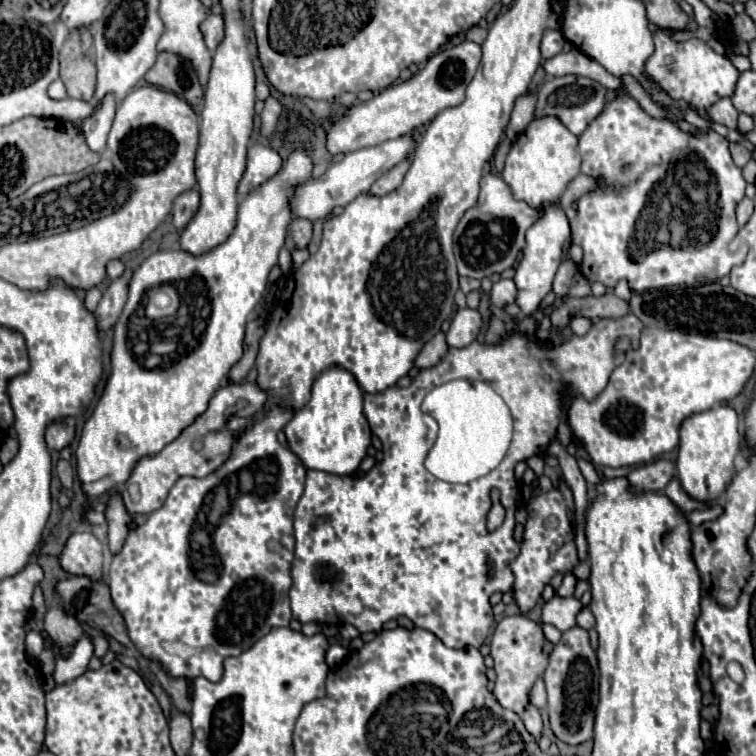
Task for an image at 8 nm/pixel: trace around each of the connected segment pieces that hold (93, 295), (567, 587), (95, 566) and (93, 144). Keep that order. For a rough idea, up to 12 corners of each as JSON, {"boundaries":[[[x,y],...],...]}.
{"boundaries":[[[98,287],[86,292],[84,304],[94,312],[102,298]],[[572,572],[564,574],[560,596],[572,596],[576,576]],[[74,532],[60,554],[72,576],[104,576],[102,544]],[[108,94],[84,120],[82,134],[102,154],[112,126],[116,98]]]}

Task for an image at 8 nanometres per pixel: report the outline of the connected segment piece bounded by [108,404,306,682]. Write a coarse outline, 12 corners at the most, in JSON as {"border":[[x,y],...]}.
{"border":[[274,404],[108,568],[136,648],[218,682],[292,620],[306,468]]}

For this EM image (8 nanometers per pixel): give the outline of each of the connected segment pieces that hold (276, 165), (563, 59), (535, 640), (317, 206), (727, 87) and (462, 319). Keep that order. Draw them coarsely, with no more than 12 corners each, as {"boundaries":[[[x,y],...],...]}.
{"boundaries":[[[266,144],[248,150],[238,184],[244,196],[282,168],[282,158]],[[580,50],[542,62],[548,76],[586,76],[610,90],[622,80]],[[502,618],[490,642],[494,696],[522,714],[548,666],[542,626]],[[414,138],[348,152],[294,186],[290,212],[316,222],[414,154]],[[654,32],[644,70],[712,122],[740,72],[700,38]],[[458,310],[446,332],[448,346],[476,340],[482,318],[478,310]]]}

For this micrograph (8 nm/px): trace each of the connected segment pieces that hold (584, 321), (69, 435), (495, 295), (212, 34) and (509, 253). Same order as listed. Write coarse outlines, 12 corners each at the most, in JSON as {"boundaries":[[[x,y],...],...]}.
{"boundaries":[[[576,316],[570,320],[574,334],[586,334],[592,326],[590,318]],[[76,420],[54,422],[46,430],[50,450],[66,448],[76,434]],[[498,280],[490,302],[504,308],[516,300],[516,284]],[[210,14],[202,24],[208,50],[224,38],[224,16]],[[496,174],[454,230],[458,274],[512,268],[542,216]]]}

